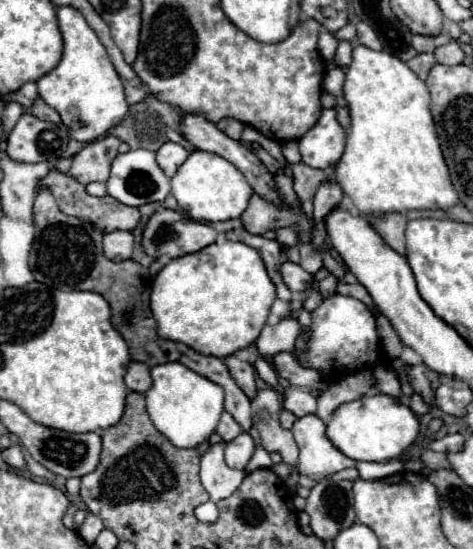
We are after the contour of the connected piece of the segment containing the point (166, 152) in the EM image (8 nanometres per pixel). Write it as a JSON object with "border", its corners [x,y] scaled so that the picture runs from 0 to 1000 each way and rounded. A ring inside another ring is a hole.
{"border":[[[345,260],[340,271],[332,275],[332,297],[336,304],[349,311],[353,322],[366,322],[370,311],[378,308],[378,301],[400,286],[395,271],[378,260]]]}

